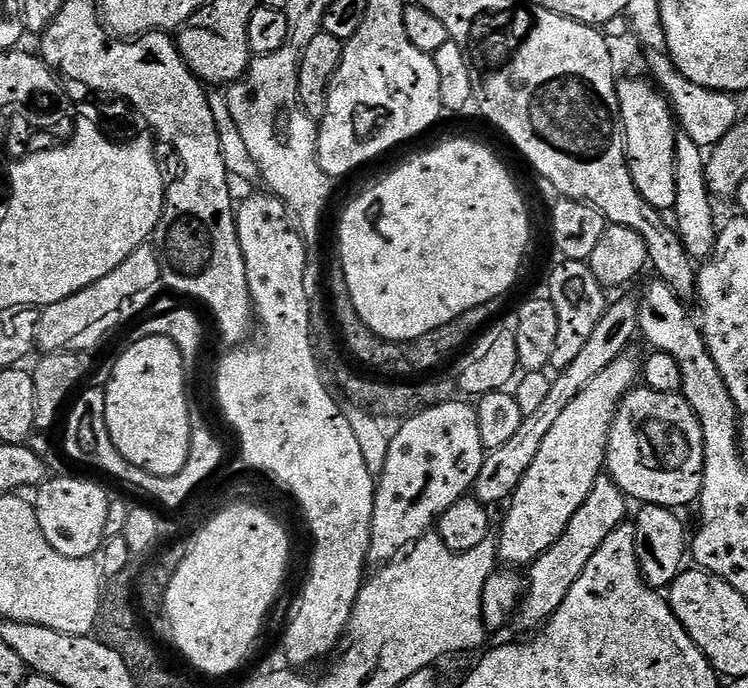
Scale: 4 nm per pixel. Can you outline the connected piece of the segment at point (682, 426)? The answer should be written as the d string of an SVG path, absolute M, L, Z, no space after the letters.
M637 386L632 391L627 392L621 399L620 409L616 412L612 429L608 435L606 472L607 475L611 476L615 484L624 491L624 495L628 497L629 501L636 502L636 500L640 500L641 505L653 504L654 506L662 506L673 510L681 510L680 508L686 507L687 504L695 505L700 499L702 478L704 477L704 439L702 438L702 426L694 414L690 402L686 402L684 395L674 392L656 392L653 388L647 386Z

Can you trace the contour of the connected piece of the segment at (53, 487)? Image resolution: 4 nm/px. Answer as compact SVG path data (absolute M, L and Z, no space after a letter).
M56 476L45 479L34 492L34 507L38 526L46 534L46 542L66 554L66 558L86 560L95 557L106 543L105 525L110 494L92 480L79 480L76 476Z

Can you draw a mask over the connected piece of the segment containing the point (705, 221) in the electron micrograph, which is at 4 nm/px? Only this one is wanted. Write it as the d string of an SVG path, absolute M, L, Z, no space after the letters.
M683 134L676 138L676 165L674 166L674 190L676 191L676 215L675 231L680 234L680 241L693 261L704 262L716 249L718 235L718 223L716 224L716 212L712 209L713 197L708 190L706 178L706 152L699 148L694 138Z

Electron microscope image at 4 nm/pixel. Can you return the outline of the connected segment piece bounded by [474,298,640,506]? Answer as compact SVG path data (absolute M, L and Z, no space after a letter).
M639 299L620 300L617 304L616 301L609 303L606 314L602 314L602 322L598 322L598 327L590 337L590 342L586 342L586 346L578 354L578 358L570 362L570 366L562 369L562 374L557 375L560 377L552 380L552 389L549 396L543 400L542 407L534 410L534 414L524 417L522 426L518 426L518 431L510 437L510 442L491 449L485 455L482 470L474 485L477 500L489 506L500 504L503 500L504 503L511 501L512 495L518 490L518 482L526 478L526 470L530 470L534 458L538 458L538 449L546 439L546 434L550 434L554 422L558 422L562 410L566 410L566 406L570 406L570 402L574 402L574 398L578 398L578 394L582 394L582 390L586 390L586 386L590 386L590 382L594 382L594 378L598 378L598 374L602 374L606 366L610 366L627 353L624 351L631 346L632 339L637 339L639 331Z

